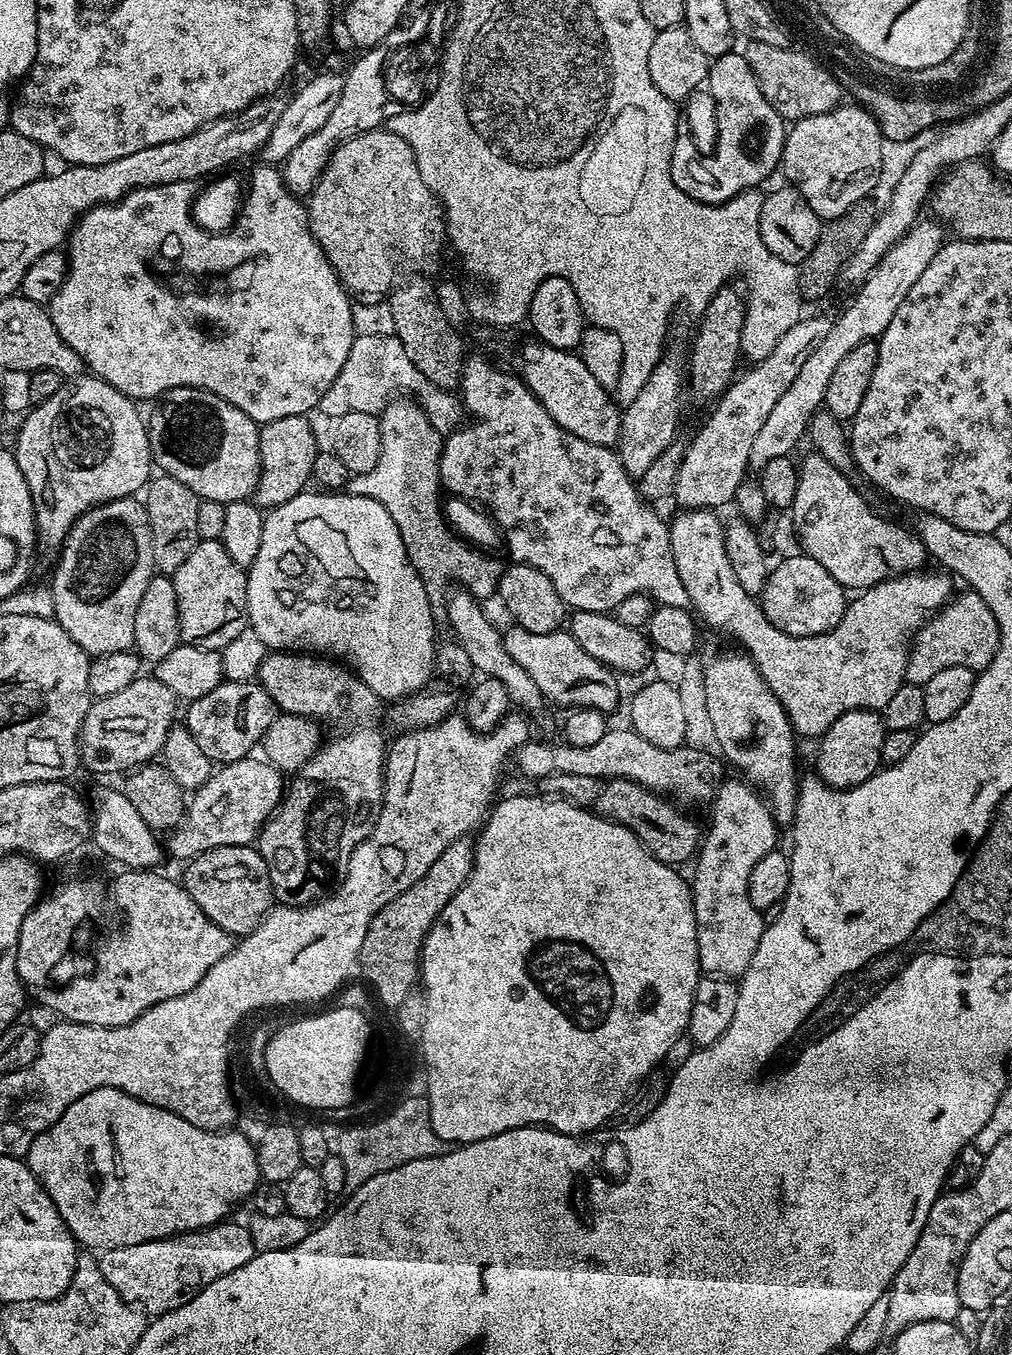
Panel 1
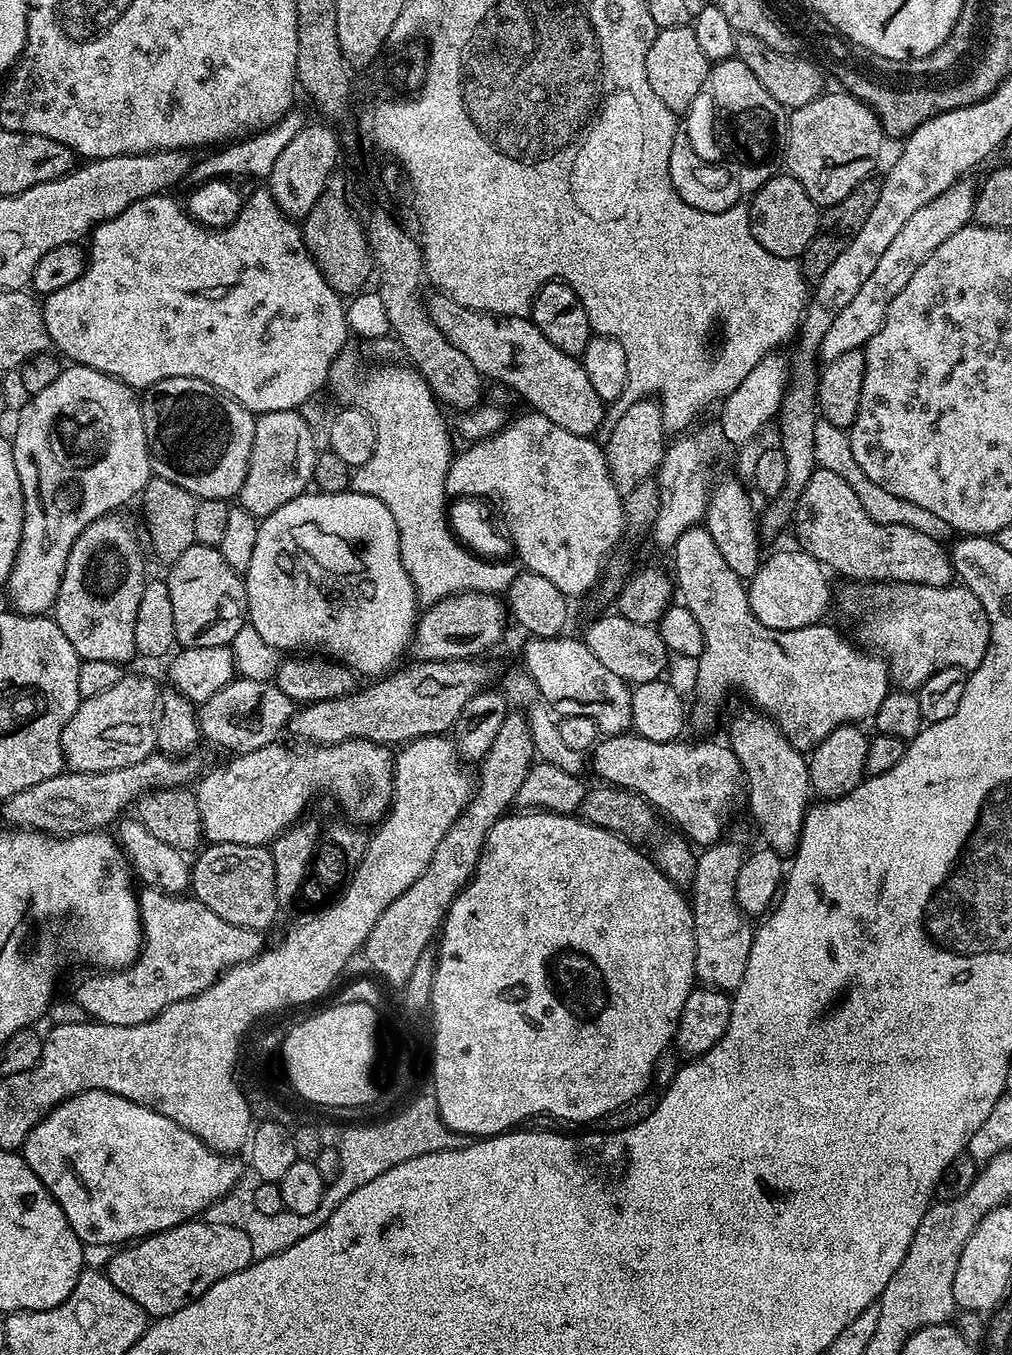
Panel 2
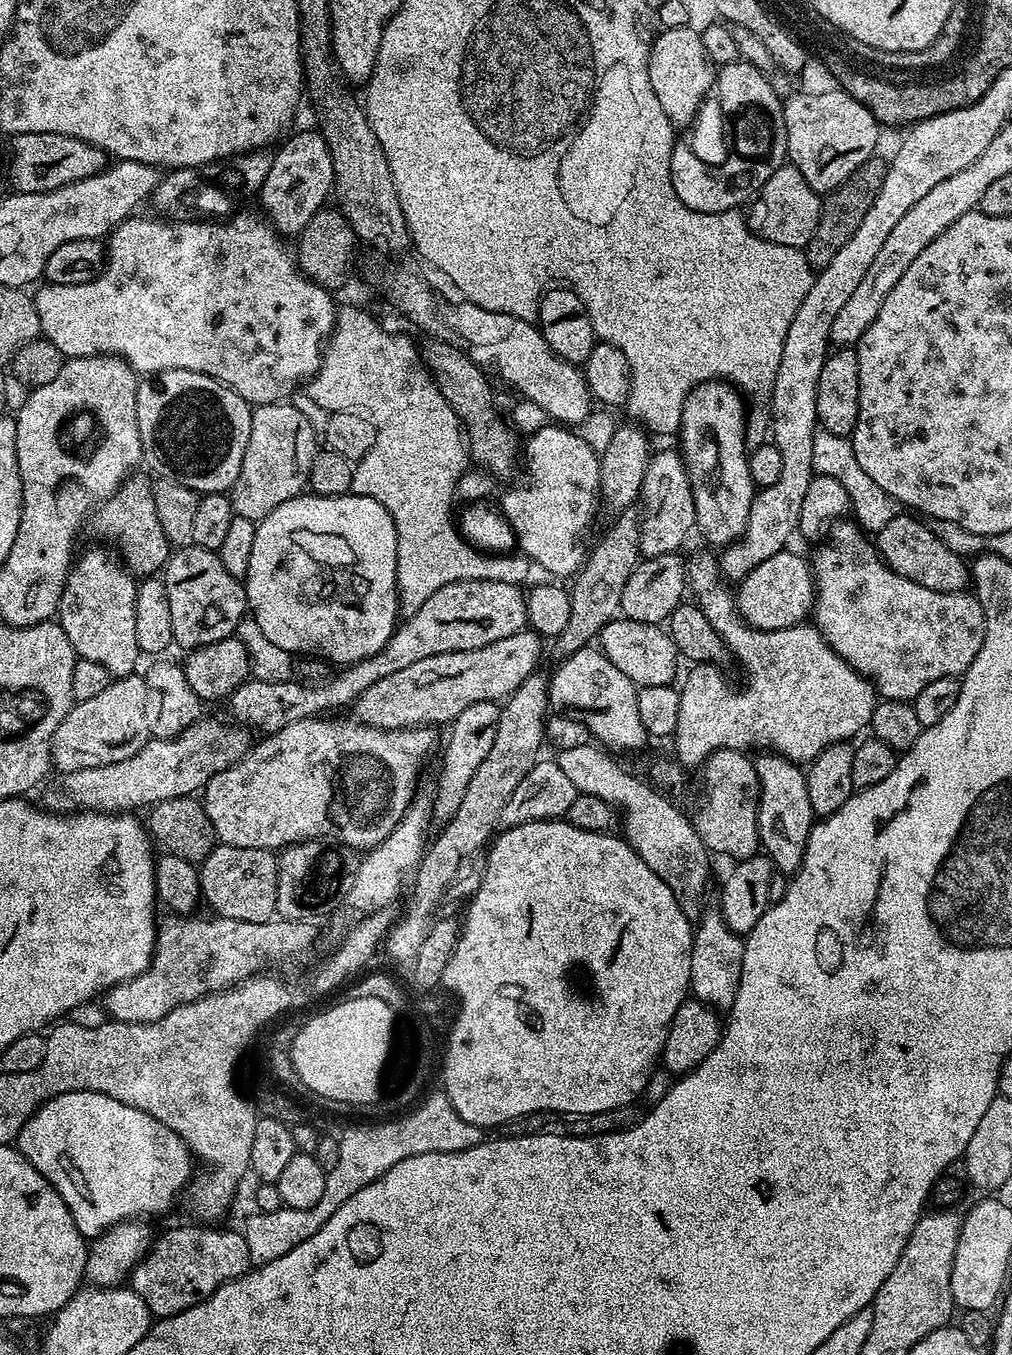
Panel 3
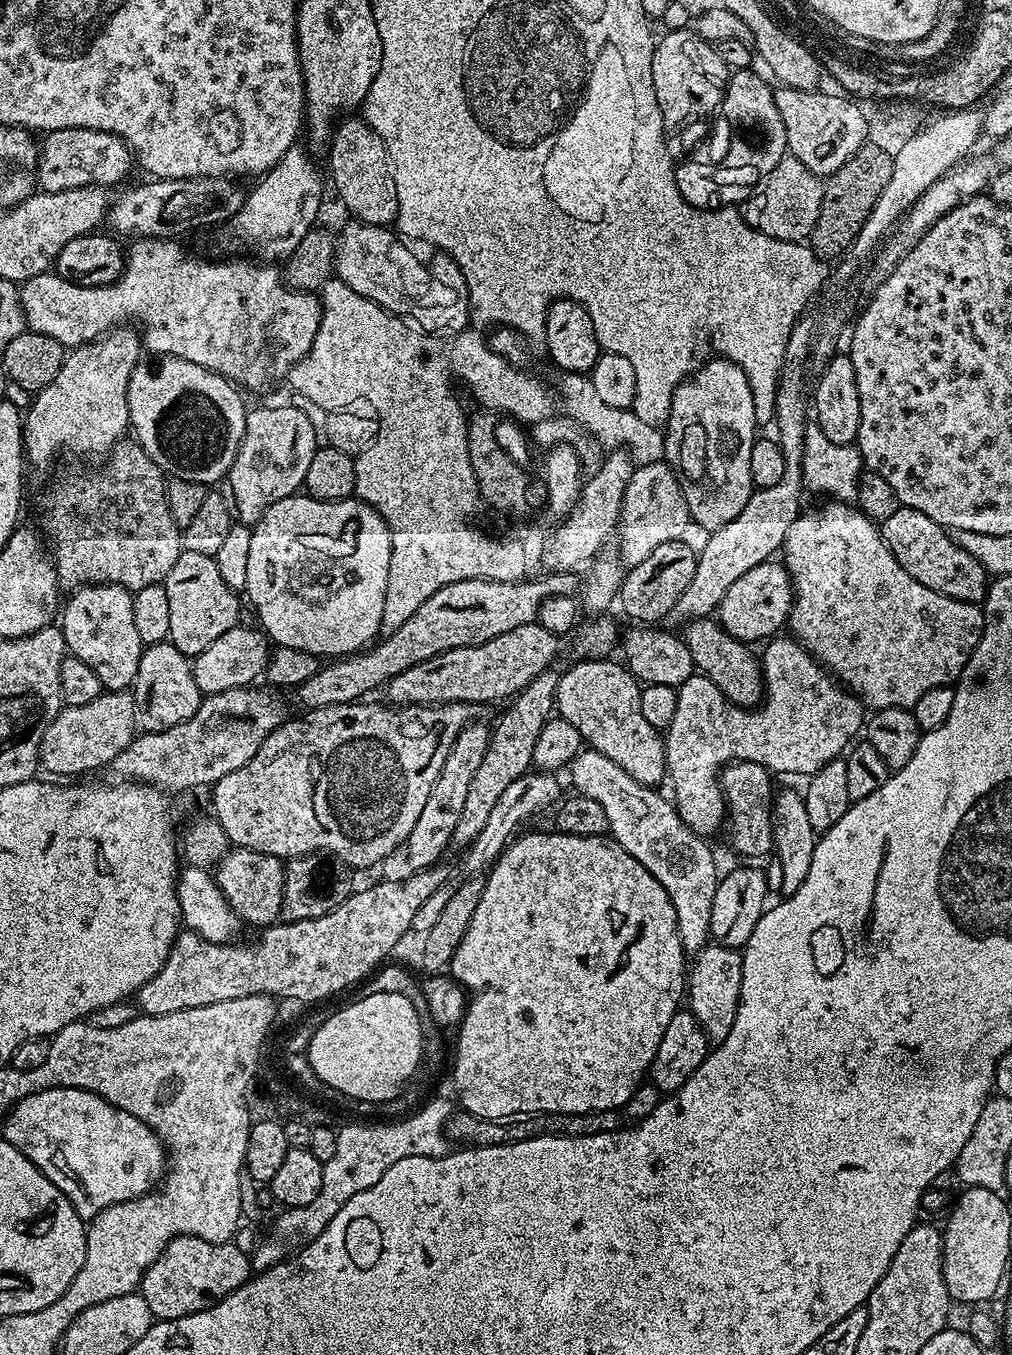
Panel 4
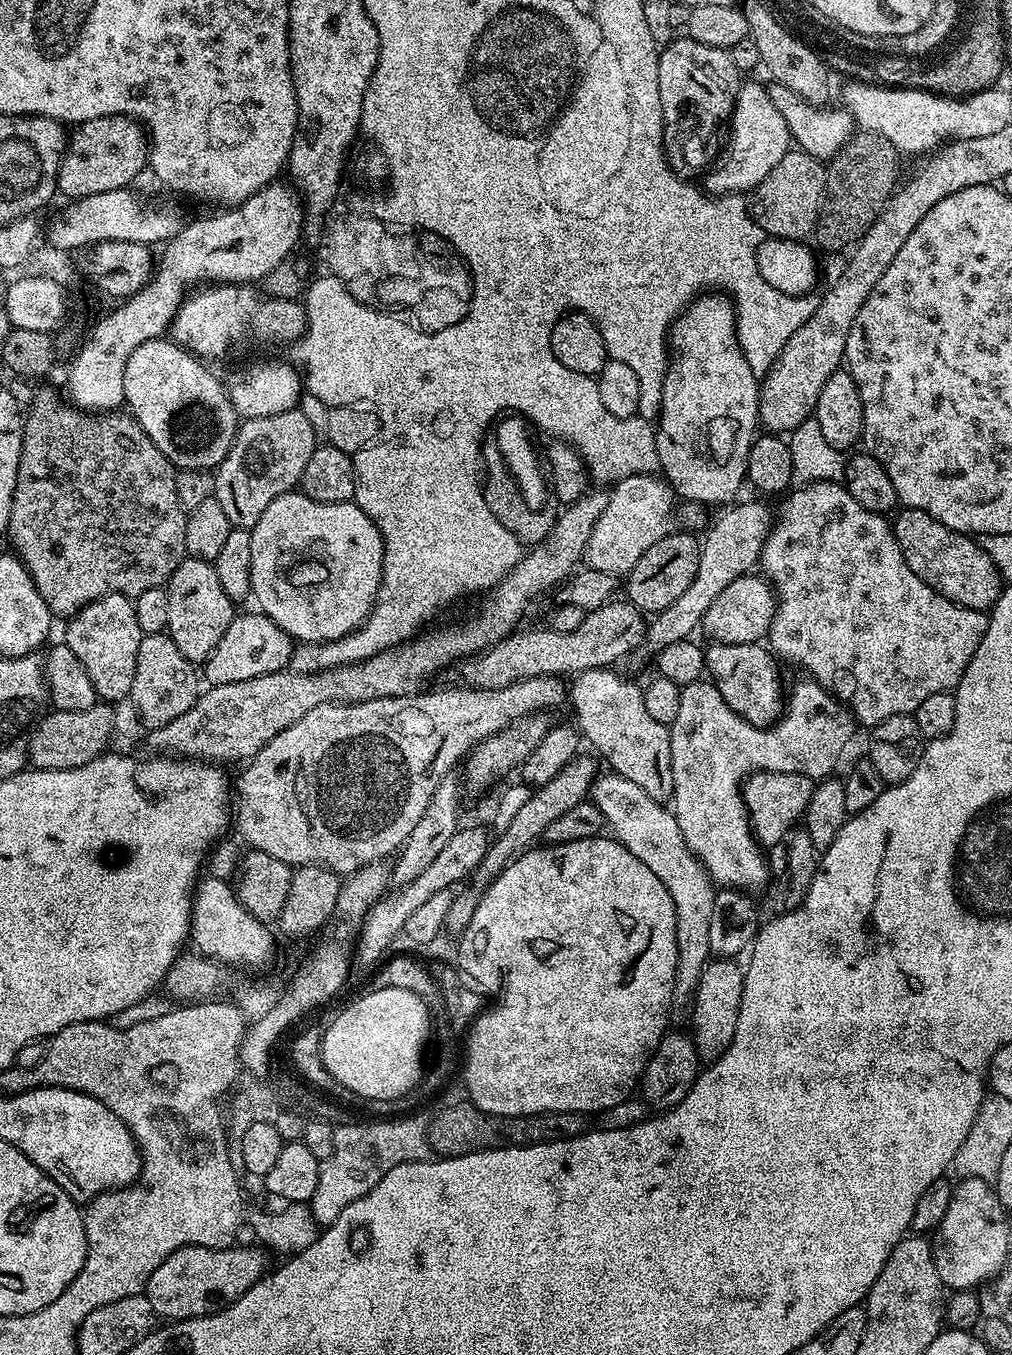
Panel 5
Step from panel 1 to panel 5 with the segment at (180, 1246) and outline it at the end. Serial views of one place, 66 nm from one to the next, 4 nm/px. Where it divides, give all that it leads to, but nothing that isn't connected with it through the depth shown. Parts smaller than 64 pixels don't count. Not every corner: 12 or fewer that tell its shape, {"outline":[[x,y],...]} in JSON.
{"outline":[[186,1246],[146,1295],[168,1322],[212,1316],[266,1275],[256,1248]]}

